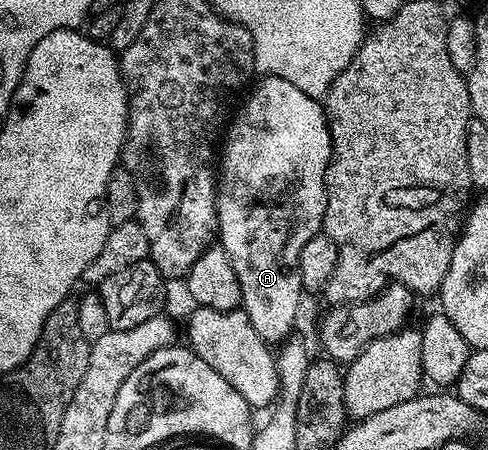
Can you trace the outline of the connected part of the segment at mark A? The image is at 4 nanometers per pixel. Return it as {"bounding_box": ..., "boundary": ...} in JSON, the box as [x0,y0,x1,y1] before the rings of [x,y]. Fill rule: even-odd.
{"bounding_box":[217,75,331,345],"boundary":[[[268,75],[258,81],[260,83],[256,87],[254,84],[242,100],[239,116],[237,111],[225,131],[227,144],[224,147],[222,144],[221,162],[217,167],[217,239],[225,253],[229,253],[233,273],[237,273],[237,281],[241,281],[241,310],[266,343],[279,345],[294,332],[291,330],[299,315],[299,302],[305,299],[299,272],[301,249],[309,237],[320,234],[323,229],[331,134],[327,128],[327,113],[320,100],[301,93],[301,89],[289,85],[289,81],[281,81],[281,77]]]}

